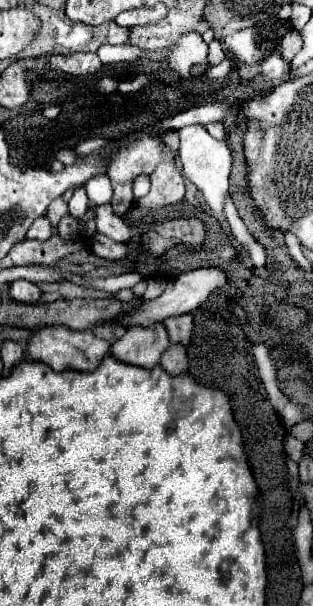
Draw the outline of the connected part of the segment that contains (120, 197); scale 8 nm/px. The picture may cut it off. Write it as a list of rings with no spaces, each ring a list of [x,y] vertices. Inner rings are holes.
[[[157,137],[143,139],[131,147],[113,153],[109,161],[109,177],[113,183],[111,205],[117,215],[123,215],[131,205],[131,179],[135,175],[151,175],[159,163],[175,157],[175,151]]]

